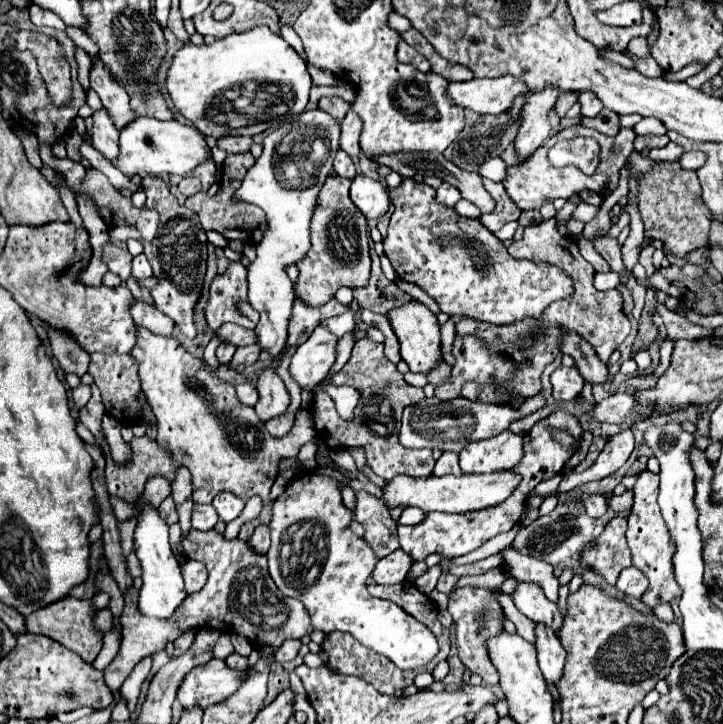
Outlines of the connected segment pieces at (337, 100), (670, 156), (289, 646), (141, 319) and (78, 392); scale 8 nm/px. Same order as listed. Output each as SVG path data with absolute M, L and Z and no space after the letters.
M321 97L319 99L319 107L323 111L327 111L331 117L335 117L337 121L343 121L343 117L349 111L349 103L343 101L341 97Z
M670 141L665 147L651 149L647 157L655 162L677 162L681 153L683 149Z
M287 639L277 651L275 651L275 661L293 661L299 653L301 641L299 639Z
M135 301L135 305L131 307L131 315L135 319L135 325L145 327L147 331L153 331L153 333L163 335L163 337L171 337L173 335L175 321L171 321L167 315L163 315L161 311L157 311L149 303Z
M79 385L79 387L73 389L73 401L75 401L77 407L87 405L89 399L91 399L91 387L87 387L87 385Z

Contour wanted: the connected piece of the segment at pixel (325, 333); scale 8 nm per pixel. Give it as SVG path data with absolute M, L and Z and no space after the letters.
M317 327L307 343L297 347L289 371L301 389L313 391L325 379L337 359L337 341L339 337L327 327Z

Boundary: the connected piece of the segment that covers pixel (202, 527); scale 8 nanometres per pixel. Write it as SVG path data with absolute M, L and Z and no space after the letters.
M195 505L193 507L193 529L197 531L209 531L219 521L217 511L213 505Z

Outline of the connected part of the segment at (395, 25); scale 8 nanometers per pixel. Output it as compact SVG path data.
M394 11L389 15L388 24L391 28L398 32L407 31L412 28L411 22L407 18L397 14Z

